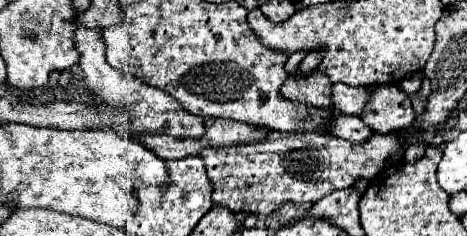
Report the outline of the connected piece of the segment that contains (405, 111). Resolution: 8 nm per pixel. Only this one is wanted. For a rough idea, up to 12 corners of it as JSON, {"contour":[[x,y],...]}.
{"contour":[[394,84],[374,88],[360,116],[378,134],[412,124]]}

